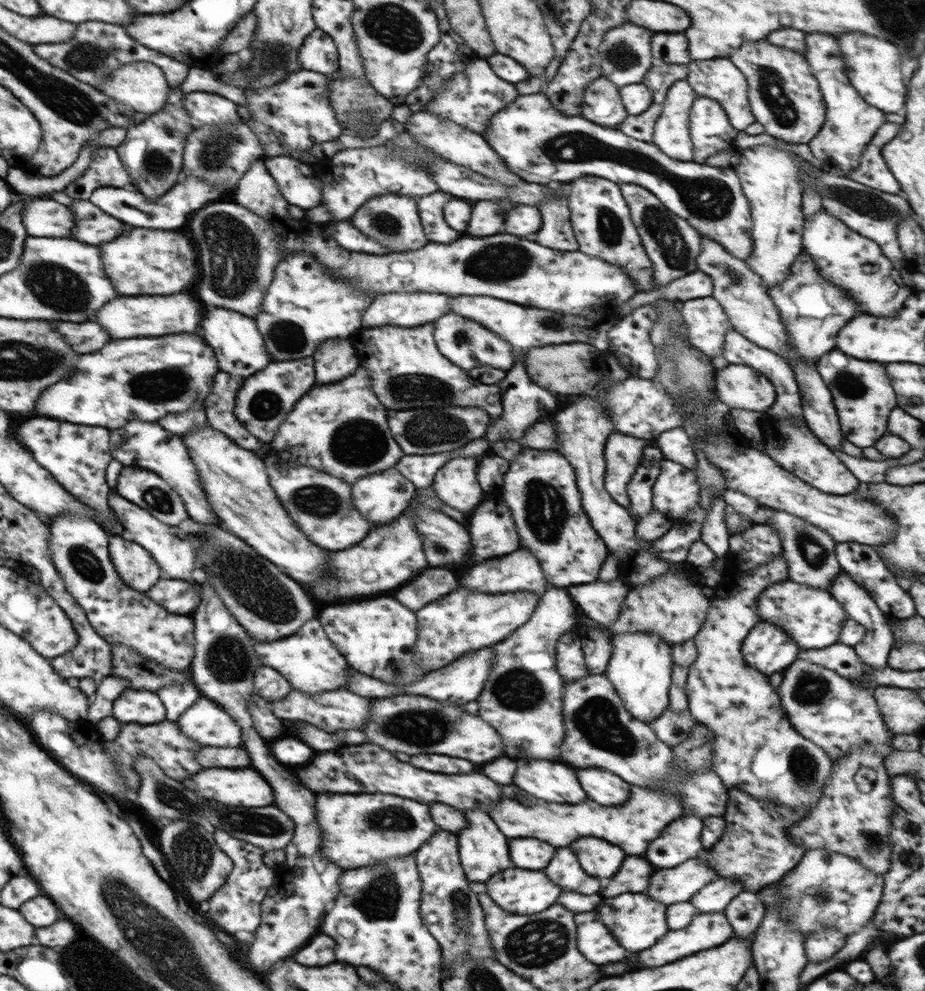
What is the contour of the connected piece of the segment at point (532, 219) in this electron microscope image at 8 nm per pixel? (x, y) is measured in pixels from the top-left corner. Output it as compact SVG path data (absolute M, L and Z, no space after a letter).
M518 204L503 224L502 232L528 239L540 230L542 216L538 207Z

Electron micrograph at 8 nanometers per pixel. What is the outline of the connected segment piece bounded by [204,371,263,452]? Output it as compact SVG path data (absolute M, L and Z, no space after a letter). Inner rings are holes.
M224 371L215 374L212 394L204 400L208 424L214 430L224 433L237 446L252 452L259 451L263 443L252 436L234 415L235 400L241 384L230 375Z

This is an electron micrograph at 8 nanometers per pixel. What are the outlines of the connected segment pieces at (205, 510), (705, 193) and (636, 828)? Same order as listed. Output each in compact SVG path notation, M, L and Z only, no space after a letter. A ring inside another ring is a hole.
M136 421L122 426L122 428L113 429L111 444L113 458L121 462L124 467L140 467L162 476L180 495L180 498L183 498L191 520L204 525L220 524L222 526L221 520L211 509L211 503L207 501L203 478L200 476L198 467L195 466L194 459L191 458L191 452L179 436L164 430L157 422Z
M541 92L519 95L506 108L491 117L490 126L482 136L497 152L510 171L518 173L522 180L536 183L570 183L576 178L592 175L615 182L642 185L655 194L660 202L679 218L687 220L702 236L719 242L730 254L746 260L753 251L751 210L743 193L740 179L732 168L723 168L697 163L682 162L664 154L654 143L630 138L619 128L600 126L581 114L566 116L556 110L548 97Z
M512 784L500 786L500 790L502 800L492 808L492 820L500 832L506 838L538 838L556 848L564 848L582 836L594 836L612 844L616 842L616 846L620 846L627 855L643 856L650 842L660 836L664 827L683 814L683 800L676 793L636 785L631 785L627 801L616 806L602 806L592 800L572 806L550 804L524 794L524 790L518 790Z

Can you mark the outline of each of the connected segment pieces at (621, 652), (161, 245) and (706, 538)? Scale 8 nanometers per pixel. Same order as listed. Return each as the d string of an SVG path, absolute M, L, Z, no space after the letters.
M653 632L615 633L611 638L611 657L604 674L622 699L624 708L640 722L656 720L669 708L673 660L668 642Z
M130 228L118 236L114 242L104 244L102 256L104 269L112 282L116 282L116 290L120 296L138 296L140 294L174 294L188 284L192 284L198 276L198 268L194 264L194 250L190 242L172 230L146 230L146 228Z
M718 495L711 502L709 515L705 516L701 528L701 540L714 552L716 560L724 560L729 552L731 534L725 521L726 507L726 501Z

